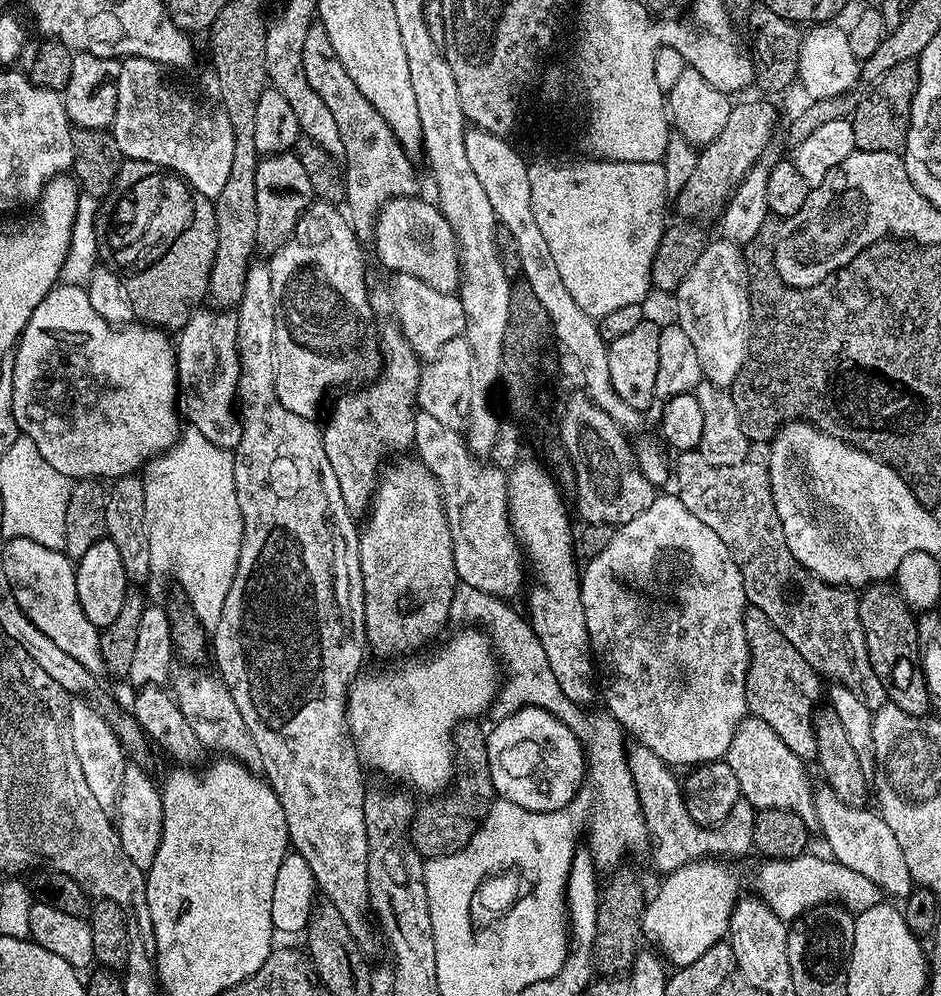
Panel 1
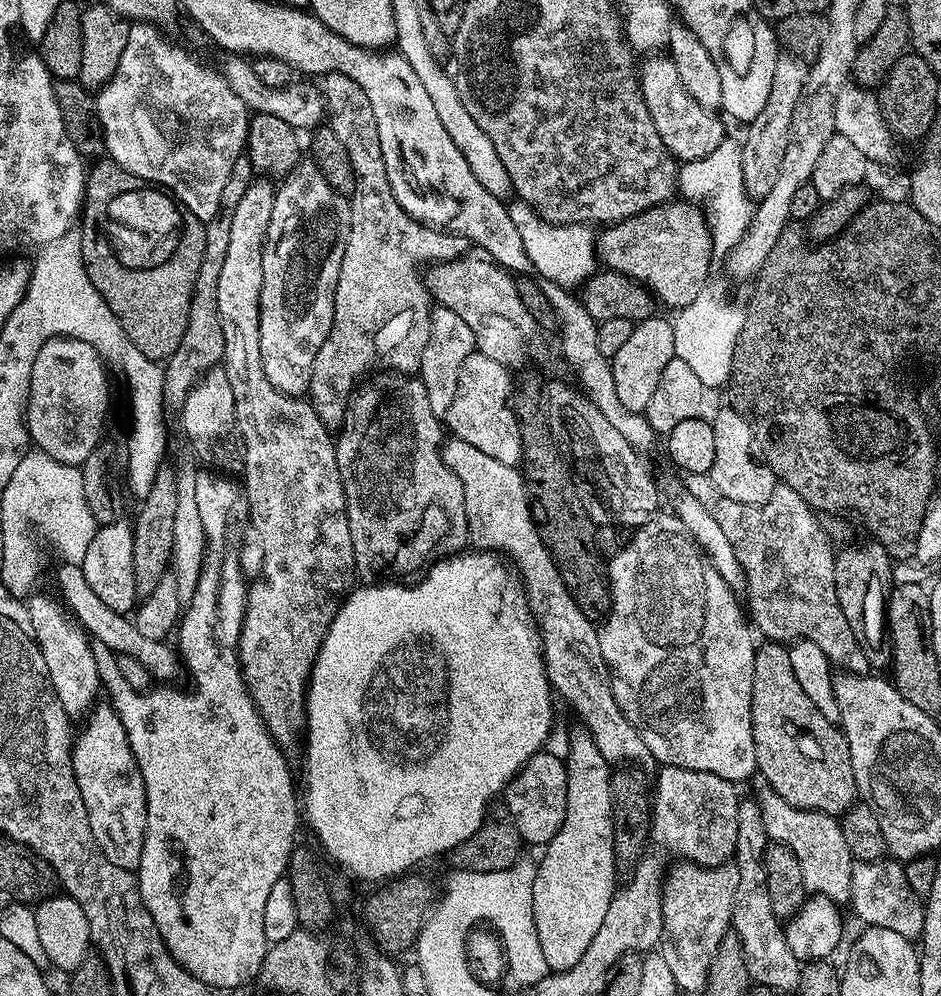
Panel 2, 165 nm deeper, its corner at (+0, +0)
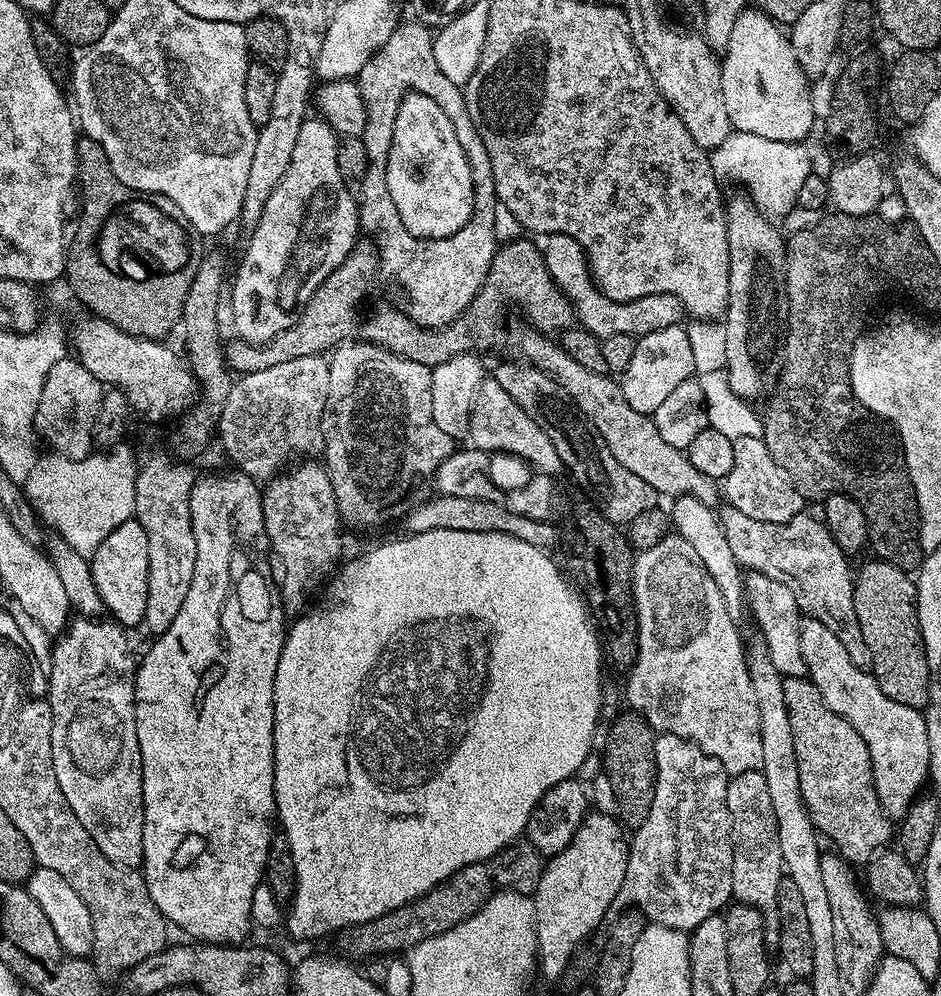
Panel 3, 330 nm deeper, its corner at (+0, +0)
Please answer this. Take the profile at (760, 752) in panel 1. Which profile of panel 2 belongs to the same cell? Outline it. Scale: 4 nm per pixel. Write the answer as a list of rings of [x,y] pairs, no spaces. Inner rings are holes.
[[[760,786],[754,793],[754,799],[762,810],[762,822],[766,826],[769,841],[786,845],[798,858],[805,889],[837,902],[847,901],[852,894],[854,857],[850,846],[846,846],[846,834],[842,834],[840,820],[825,812],[795,808],[767,786]]]

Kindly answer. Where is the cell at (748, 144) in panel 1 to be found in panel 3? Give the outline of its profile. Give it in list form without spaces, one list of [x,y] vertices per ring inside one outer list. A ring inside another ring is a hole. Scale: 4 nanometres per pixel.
[[[551,234],[545,240],[548,241],[542,244],[542,251],[546,270],[550,270],[550,278],[554,278],[554,282],[568,297],[579,327],[585,328],[591,336],[603,338],[610,334],[630,334],[639,338],[654,334],[654,330],[666,330],[666,326],[680,324],[685,319],[683,306],[678,302],[678,298],[670,294],[654,294],[632,300],[629,304],[616,304],[603,296],[596,287],[596,281],[588,267],[587,255],[578,241],[566,234]]]

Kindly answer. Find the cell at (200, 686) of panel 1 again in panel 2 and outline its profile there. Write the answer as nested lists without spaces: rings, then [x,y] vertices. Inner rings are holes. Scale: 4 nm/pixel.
[[[61,563],[59,567],[56,574],[59,597],[76,623],[88,633],[95,643],[97,640],[97,645],[108,648],[114,653],[136,658],[145,666],[153,681],[175,681],[172,679],[175,678],[176,671],[181,671],[182,661],[177,649],[173,645],[171,648],[171,643],[154,638],[145,638],[144,635],[138,634],[135,619],[129,618],[125,613],[110,610],[106,606],[106,602],[99,601],[98,594],[94,594],[94,590],[90,590],[90,586],[87,585],[81,565]]]

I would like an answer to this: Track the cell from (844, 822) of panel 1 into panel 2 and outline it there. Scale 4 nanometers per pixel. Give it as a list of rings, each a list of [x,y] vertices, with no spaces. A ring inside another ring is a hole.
[[[892,858],[861,860],[852,866],[852,894],[850,905],[861,925],[886,928],[902,934],[902,938],[916,942],[924,934],[925,901],[910,890],[904,864]]]

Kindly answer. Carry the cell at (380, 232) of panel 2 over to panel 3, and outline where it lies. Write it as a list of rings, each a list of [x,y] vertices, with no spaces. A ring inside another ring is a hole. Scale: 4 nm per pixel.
[[[400,22],[394,30],[391,40],[377,50],[362,66],[358,75],[362,102],[366,106],[368,115],[362,137],[366,146],[368,165],[366,166],[366,178],[362,180],[362,190],[358,193],[358,215],[363,235],[365,232],[368,235],[365,237],[370,238],[371,243],[376,245],[378,260],[383,271],[385,268],[400,283],[401,290],[408,295],[406,311],[409,318],[415,324],[421,324],[423,328],[442,329],[458,319],[468,309],[470,302],[486,282],[486,274],[490,270],[498,247],[494,230],[494,206],[498,201],[494,186],[494,166],[490,166],[490,154],[486,154],[486,146],[482,146],[482,137],[478,134],[478,130],[474,130],[474,122],[470,118],[470,110],[466,110],[466,98],[462,88],[455,85],[454,82],[445,80],[442,73],[439,72],[437,59],[434,58],[433,33],[419,22],[411,23]],[[410,91],[432,94],[444,92],[442,103],[446,110],[446,118],[450,118],[450,122],[454,126],[454,134],[458,134],[458,142],[462,142],[462,150],[470,162],[472,171],[476,174],[484,172],[484,184],[482,180],[482,187],[474,194],[474,210],[470,222],[466,222],[466,226],[462,226],[462,230],[441,240],[421,240],[420,237],[410,234],[410,230],[406,230],[406,226],[402,226],[402,218],[398,218],[398,206],[394,206],[394,198],[390,198],[390,186],[386,186],[386,162],[394,138],[394,118],[398,114],[398,106],[402,102],[402,98]]]

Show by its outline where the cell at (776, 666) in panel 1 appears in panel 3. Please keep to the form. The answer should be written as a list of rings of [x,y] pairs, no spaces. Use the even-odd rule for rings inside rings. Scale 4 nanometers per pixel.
[[[785,676],[784,693],[794,734],[794,754],[798,758],[800,793],[812,825],[825,841],[836,843],[835,851],[849,865],[867,866],[894,840],[893,821],[882,810],[874,790],[868,744],[862,742],[862,734],[846,718],[826,706],[818,686],[807,676]]]

